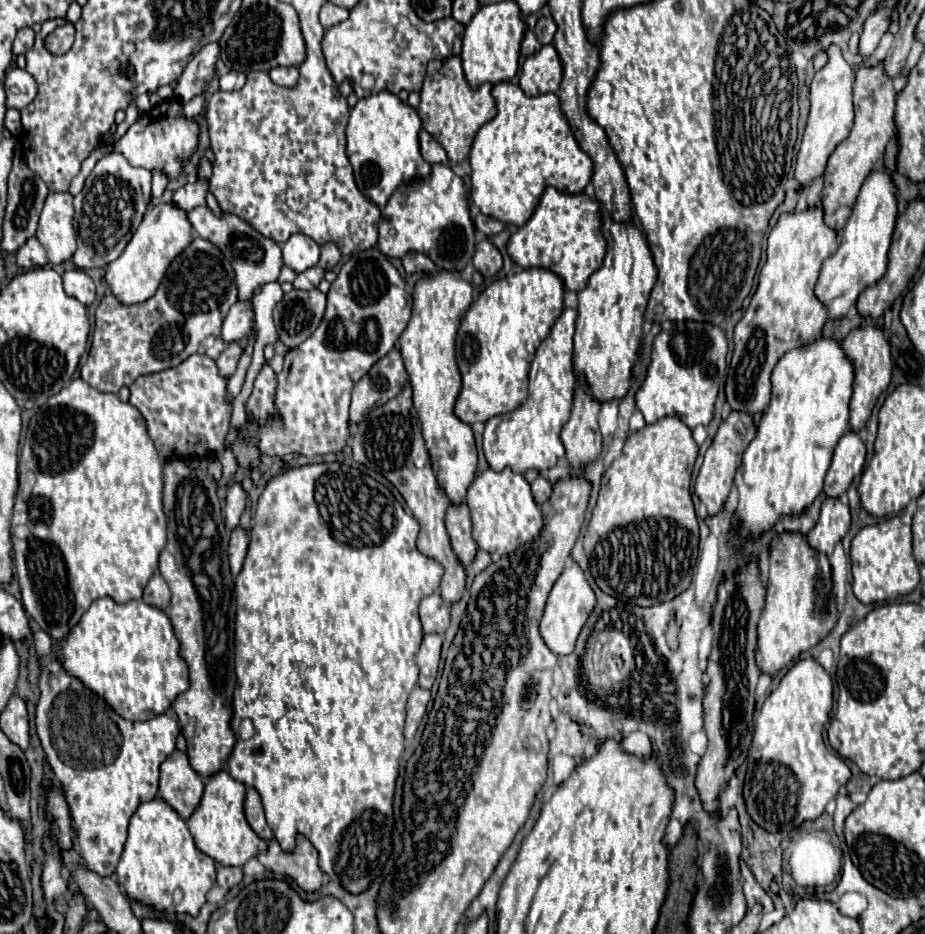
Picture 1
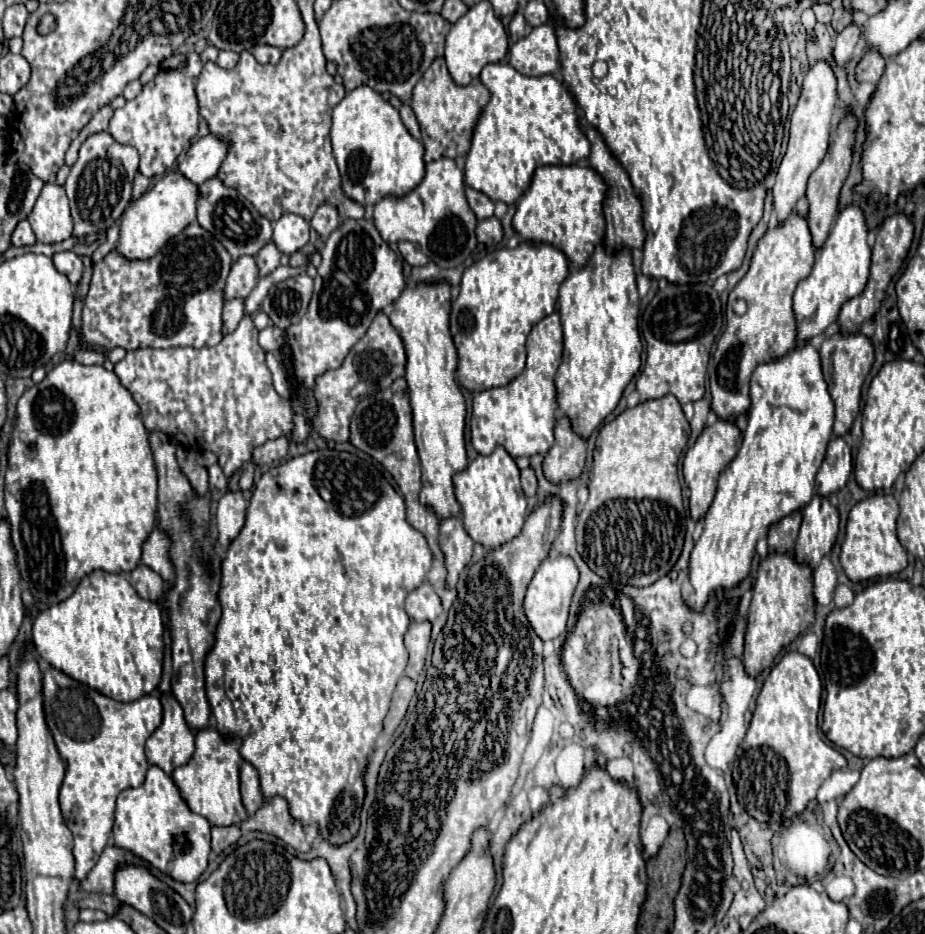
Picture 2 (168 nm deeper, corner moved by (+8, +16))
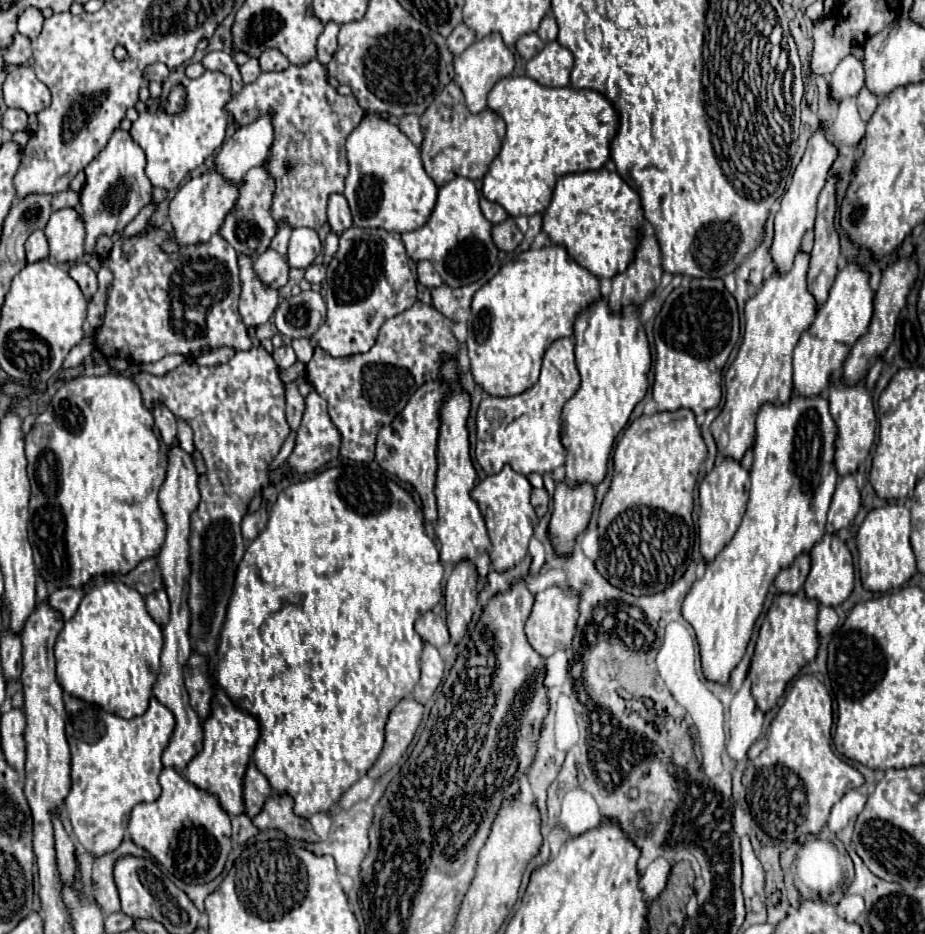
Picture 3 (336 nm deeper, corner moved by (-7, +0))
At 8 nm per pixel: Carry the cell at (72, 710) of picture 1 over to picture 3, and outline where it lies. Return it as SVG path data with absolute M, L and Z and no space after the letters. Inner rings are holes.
M67 692L63 700L67 708L67 742L71 746L73 780L71 792L65 798L65 812L73 826L75 840L89 856L99 858L113 852L123 842L133 806L159 798L161 754L173 734L175 716L155 698L143 716L131 720L123 720L105 710L103 716L97 716L93 704L69 696Z

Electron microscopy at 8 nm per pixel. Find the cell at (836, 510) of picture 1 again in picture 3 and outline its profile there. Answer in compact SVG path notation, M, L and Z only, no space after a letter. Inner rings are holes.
M823 534L823 538L811 548L811 572L805 580L805 596L819 600L823 606L837 606L853 590L853 572L853 556L849 546L837 534Z

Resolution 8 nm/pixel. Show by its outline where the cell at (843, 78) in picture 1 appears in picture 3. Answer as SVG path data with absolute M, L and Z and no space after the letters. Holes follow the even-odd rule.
M819 124L819 128L813 132L813 136L807 142L807 150L805 150L799 166L795 168L791 186L781 200L779 212L775 214L775 240L773 240L771 256L773 256L773 262L775 262L779 272L791 270L791 264L793 264L793 258L795 258L799 246L801 246L803 234L813 228L815 216L817 216L817 196L823 190L827 176L829 176L829 170L831 170L833 162L837 160L837 156L839 156L837 146L827 140L825 126Z

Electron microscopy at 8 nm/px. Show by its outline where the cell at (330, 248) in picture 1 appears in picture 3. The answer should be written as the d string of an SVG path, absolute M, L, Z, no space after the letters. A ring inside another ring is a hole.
M341 194L331 196L329 206L327 206L327 218L329 218L331 232L335 232L337 236L341 236L345 230L349 230L353 226L349 204L347 204L345 196L341 196Z

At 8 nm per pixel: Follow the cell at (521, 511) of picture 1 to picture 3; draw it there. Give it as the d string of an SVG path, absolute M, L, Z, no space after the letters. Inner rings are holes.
M507 464L499 474L493 474L493 476L487 476L485 480L481 480L473 488L471 496L479 504L479 510L487 524L487 532L489 532L489 540L491 540L489 558L491 558L493 568L497 572L513 568L517 562L521 562L525 558L527 544L529 544L529 540L533 536L533 528L539 520L535 514L535 508L529 502L529 496L531 496L529 480Z

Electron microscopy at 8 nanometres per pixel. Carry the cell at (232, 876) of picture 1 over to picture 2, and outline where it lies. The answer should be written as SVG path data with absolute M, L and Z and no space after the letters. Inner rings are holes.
M212 826L212 848L214 852L222 852L232 846L240 838L240 828L232 826Z

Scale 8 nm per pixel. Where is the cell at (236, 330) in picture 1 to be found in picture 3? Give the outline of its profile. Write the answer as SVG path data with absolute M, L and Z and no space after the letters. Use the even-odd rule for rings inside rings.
M271 248L267 252L263 252L263 256L259 256L255 260L253 270L255 270L255 276L261 280L261 284L265 288L279 290L289 280L289 276L287 276L289 264L275 250L271 250Z

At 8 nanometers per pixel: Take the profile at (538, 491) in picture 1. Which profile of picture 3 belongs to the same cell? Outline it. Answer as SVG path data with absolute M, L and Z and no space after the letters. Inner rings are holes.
M541 488L541 490L533 490L531 504L535 506L537 516L539 516L539 518L543 518L543 516L545 516L545 512L547 512L547 506L549 506L549 494L547 494L547 490L545 490L545 488Z

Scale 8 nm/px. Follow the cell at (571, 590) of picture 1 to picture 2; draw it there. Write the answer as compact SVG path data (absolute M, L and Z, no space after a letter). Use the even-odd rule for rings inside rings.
M558 556L554 560L544 560L540 568L536 570L534 578L528 584L526 598L524 598L524 614L534 628L534 632L542 640L554 640L562 632L566 632L566 620L568 620L568 608L572 600L572 592L578 584L578 568L572 558Z

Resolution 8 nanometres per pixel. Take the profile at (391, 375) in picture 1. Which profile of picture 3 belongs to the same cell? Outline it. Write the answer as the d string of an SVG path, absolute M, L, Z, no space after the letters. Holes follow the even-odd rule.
M417 302L407 312L389 318L381 326L381 332L371 352L363 356L351 356L351 360L335 360L325 352L315 352L311 362L307 364L307 378L311 380L317 394L325 398L329 404L331 422L341 434L341 456L355 462L371 462L375 456L375 438L379 428L383 424L389 424L405 408L407 400L415 394L415 390L425 384L427 374L433 380L437 376L439 364L449 356L457 356L457 350L459 342L451 332L451 320L445 318L441 312L437 312L433 306Z

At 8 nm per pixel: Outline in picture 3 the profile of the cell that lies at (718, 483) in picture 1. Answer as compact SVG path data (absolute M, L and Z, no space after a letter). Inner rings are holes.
M729 456L721 458L699 484L699 502L701 502L699 544L701 544L701 554L707 562L713 560L725 548L727 540L731 540L731 536L735 534L747 504L747 484L749 484L749 472L741 466L741 462Z

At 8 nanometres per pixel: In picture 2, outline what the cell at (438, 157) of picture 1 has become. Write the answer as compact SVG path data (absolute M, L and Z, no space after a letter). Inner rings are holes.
M402 104L398 112L400 112L400 118L402 118L404 126L408 128L408 132L410 132L416 140L420 140L420 126L418 126L418 120L416 120L416 116L414 116L410 104Z

